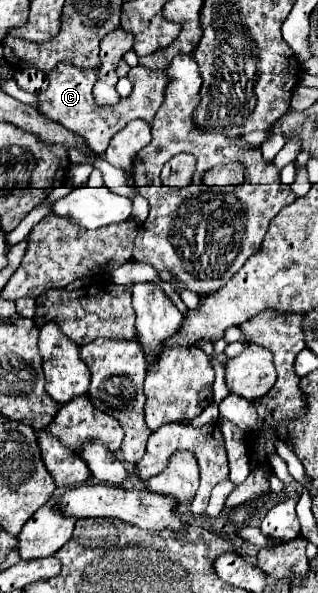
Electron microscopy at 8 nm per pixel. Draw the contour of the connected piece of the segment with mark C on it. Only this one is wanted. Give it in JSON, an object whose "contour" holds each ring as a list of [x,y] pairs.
{"contour":[[[59,64],[57,68],[53,68],[49,72],[49,88],[41,94],[37,94],[39,100],[39,110],[43,116],[65,124],[69,130],[81,134],[87,140],[87,146],[97,152],[103,154],[109,146],[109,140],[125,128],[127,122],[135,120],[135,118],[143,118],[147,122],[153,120],[155,112],[159,110],[161,102],[163,102],[163,92],[167,86],[167,76],[163,72],[153,72],[147,70],[143,66],[135,66],[129,70],[129,80],[133,82],[133,92],[129,98],[119,100],[115,106],[107,106],[107,108],[97,108],[93,102],[93,84],[97,80],[97,72],[95,70],[79,70],[75,66],[69,64]]]}

